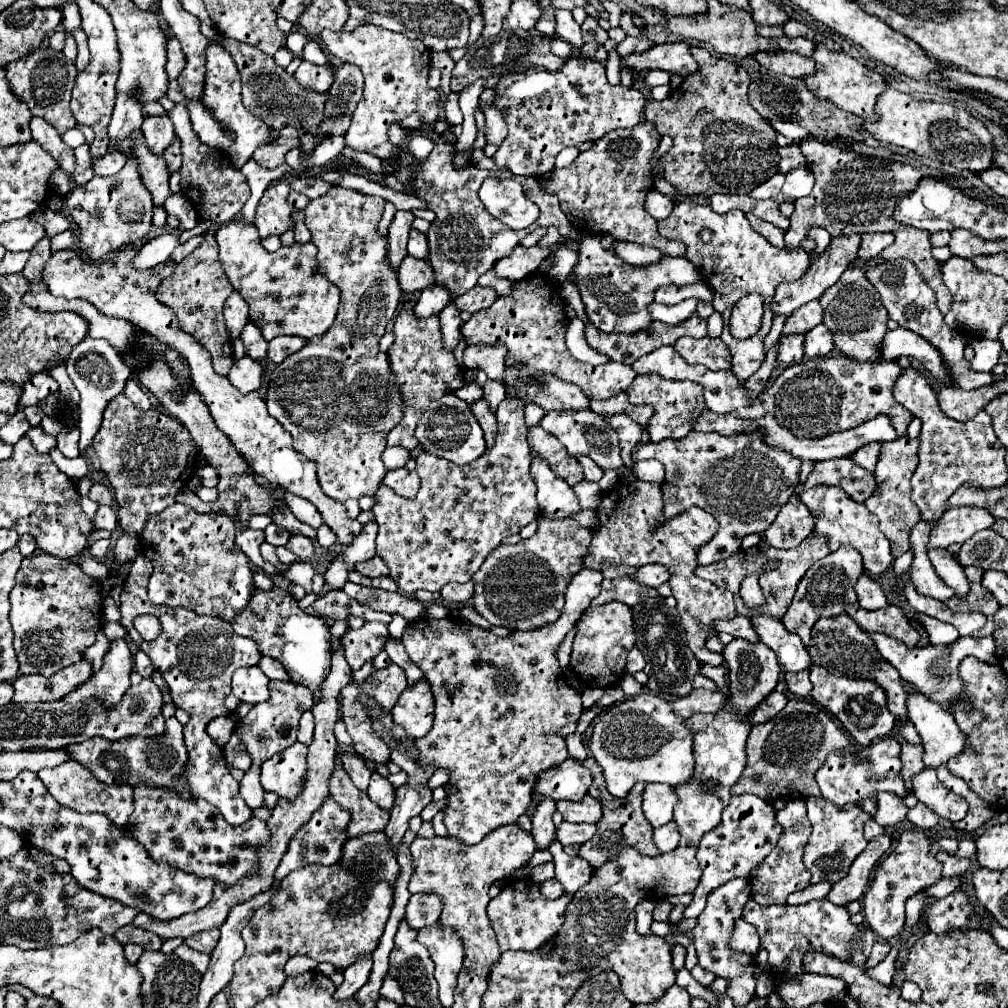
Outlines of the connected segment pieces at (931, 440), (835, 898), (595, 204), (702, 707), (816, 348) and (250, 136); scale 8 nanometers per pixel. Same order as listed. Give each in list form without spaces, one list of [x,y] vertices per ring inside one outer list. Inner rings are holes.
[[[913,367],[903,369],[901,381],[897,381],[893,395],[905,409],[909,409],[915,417],[923,421],[923,431],[919,435],[919,467],[911,479],[911,499],[919,507],[923,521],[933,527],[935,521],[939,521],[947,511],[947,499],[963,483],[973,483],[982,489],[993,489],[1001,487],[1007,481],[1007,467],[1003,461],[1005,447],[993,431],[989,413],[979,411],[971,421],[965,423],[947,417],[939,409],[937,395],[931,385],[921,375],[917,375]]]
[[[889,835],[873,837],[869,841],[869,845],[861,851],[861,855],[857,855],[857,859],[853,861],[849,875],[845,879],[841,879],[837,885],[833,885],[827,899],[831,903],[837,903],[837,905],[847,905],[855,899],[861,899],[867,885],[869,885],[871,871],[873,871],[875,863],[883,857],[883,853],[889,847],[891,847],[891,837]]]
[[[641,121],[633,129],[617,129],[605,133],[593,143],[589,151],[563,169],[553,169],[549,175],[539,177],[545,191],[553,193],[561,201],[561,211],[569,217],[573,227],[593,231],[595,235],[609,233],[621,241],[645,243],[657,247],[665,255],[685,255],[685,245],[665,239],[657,231],[657,221],[645,211],[645,197],[653,187],[653,173],[649,159],[659,145],[661,135],[655,123]]]
[[[693,689],[689,697],[681,697],[671,703],[673,711],[681,717],[691,717],[695,713],[717,713],[725,705],[727,695],[721,691],[707,691],[707,689]]]
[[[817,325],[813,331],[805,333],[805,355],[813,357],[827,357],[835,349],[833,333],[825,325]]]
[[[209,43],[207,47],[207,77],[205,77],[205,93],[203,93],[203,103],[213,109],[213,115],[217,121],[225,123],[235,131],[235,141],[226,152],[231,157],[231,163],[235,169],[241,169],[243,163],[253,155],[253,151],[267,143],[269,139],[269,127],[261,123],[255,115],[249,115],[241,103],[241,77],[237,71],[237,65],[231,57],[231,53],[221,45],[221,43]]]

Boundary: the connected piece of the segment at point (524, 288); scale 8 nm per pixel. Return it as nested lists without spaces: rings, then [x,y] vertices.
[[[535,271],[533,277],[525,277],[521,281],[513,281],[513,291],[507,297],[499,297],[489,309],[473,313],[473,317],[461,325],[461,333],[469,345],[473,343],[503,343],[509,347],[509,355],[505,365],[523,363],[529,369],[549,371],[563,381],[569,381],[585,391],[589,399],[609,399],[621,391],[625,391],[635,373],[629,371],[627,365],[607,363],[593,367],[589,363],[577,361],[565,345],[565,331],[569,319],[565,315],[565,301],[561,297],[561,283],[547,273]]]

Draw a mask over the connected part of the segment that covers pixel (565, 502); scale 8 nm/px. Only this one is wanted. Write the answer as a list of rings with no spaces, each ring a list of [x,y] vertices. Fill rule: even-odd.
[[[533,459],[531,475],[537,485],[537,503],[543,515],[551,519],[565,519],[581,511],[573,489],[563,479],[557,479],[543,459]]]

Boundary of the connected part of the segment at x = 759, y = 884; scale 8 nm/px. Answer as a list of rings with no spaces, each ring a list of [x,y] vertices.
[[[789,799],[783,809],[775,811],[777,823],[783,827],[783,833],[777,841],[777,847],[757,865],[757,869],[751,873],[751,899],[759,905],[785,905],[787,897],[795,891],[801,891],[809,885],[809,871],[805,871],[805,865],[801,863],[801,851],[805,849],[807,837],[811,835],[811,823],[807,819],[805,801],[803,799]]]

